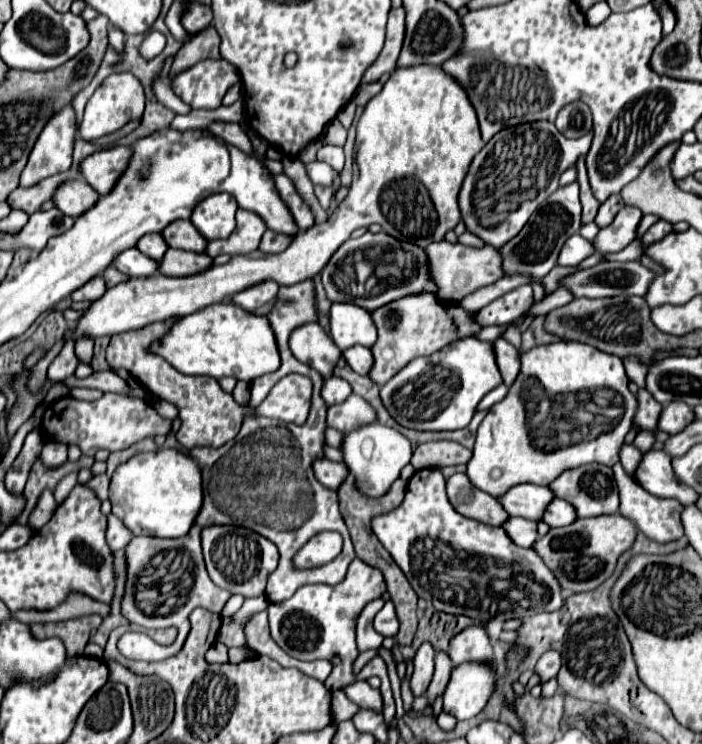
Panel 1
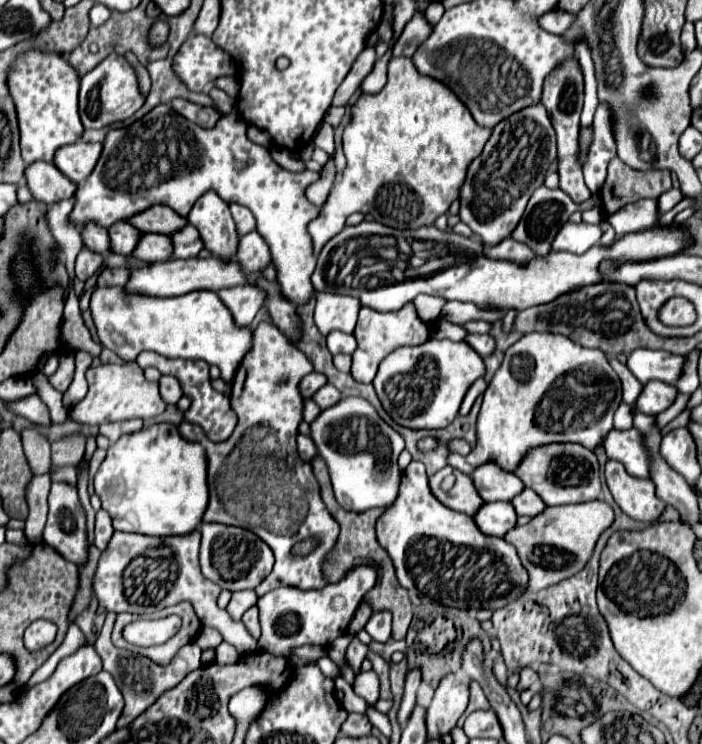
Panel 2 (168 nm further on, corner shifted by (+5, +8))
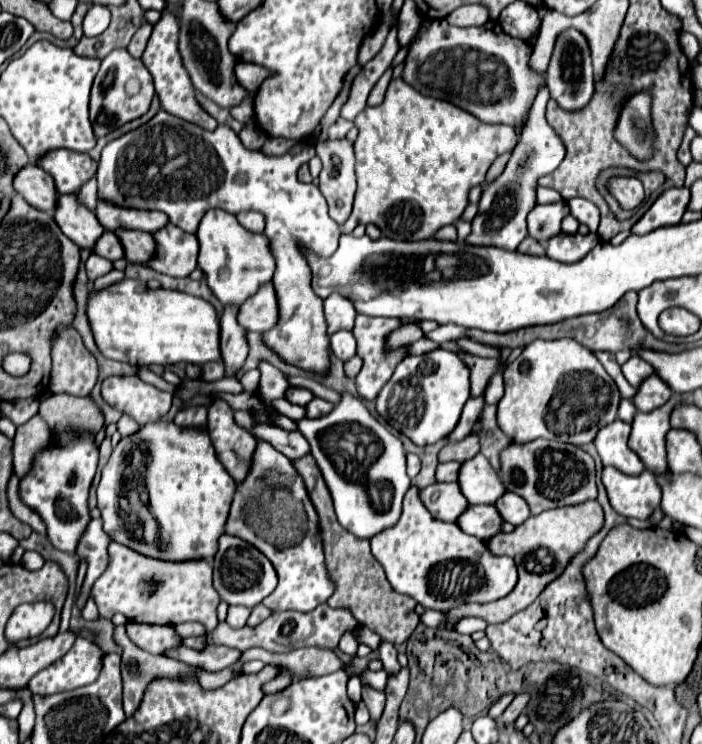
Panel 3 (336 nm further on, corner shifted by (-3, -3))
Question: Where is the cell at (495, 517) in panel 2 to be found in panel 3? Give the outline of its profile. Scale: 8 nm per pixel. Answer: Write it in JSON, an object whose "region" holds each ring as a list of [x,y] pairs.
{"region":[[[468,506],[456,522],[466,534],[476,536],[480,540],[488,540],[490,536],[500,532],[502,518],[498,516],[498,510],[494,506]]]}

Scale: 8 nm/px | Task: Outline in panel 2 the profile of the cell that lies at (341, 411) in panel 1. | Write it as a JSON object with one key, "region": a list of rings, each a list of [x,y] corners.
{"region":[[[324,385],[322,389],[318,389],[318,393],[314,393],[312,401],[320,407],[320,409],[328,409],[330,405],[336,405],[342,399],[342,393],[338,389],[334,389],[334,385]]]}

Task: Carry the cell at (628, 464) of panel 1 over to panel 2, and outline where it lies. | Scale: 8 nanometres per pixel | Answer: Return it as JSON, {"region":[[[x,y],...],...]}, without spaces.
{"region":[[[622,403],[618,407],[618,413],[614,415],[614,429],[618,429],[618,431],[632,429],[632,415],[634,415],[634,409],[630,405]]]}

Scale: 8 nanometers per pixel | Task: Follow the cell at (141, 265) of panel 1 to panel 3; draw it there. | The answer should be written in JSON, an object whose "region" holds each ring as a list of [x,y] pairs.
{"region":[[[76,194],[58,196],[54,220],[70,240],[74,240],[80,248],[88,250],[92,250],[94,240],[98,240],[98,236],[102,236],[104,232],[94,212],[88,210],[84,204],[80,204]]]}

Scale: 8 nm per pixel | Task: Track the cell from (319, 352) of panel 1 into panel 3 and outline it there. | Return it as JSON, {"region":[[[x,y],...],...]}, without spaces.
{"region":[[[272,282],[264,284],[250,300],[246,300],[238,308],[238,324],[244,330],[264,332],[266,328],[274,326],[278,320],[278,300],[274,296]]]}

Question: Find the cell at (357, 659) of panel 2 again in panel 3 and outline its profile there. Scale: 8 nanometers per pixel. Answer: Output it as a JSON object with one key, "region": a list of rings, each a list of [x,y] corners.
{"region":[[[364,686],[362,688],[362,700],[370,710],[370,720],[374,724],[378,724],[378,720],[382,716],[382,710],[384,710],[384,692],[378,692],[378,690],[372,690],[372,688]]]}

